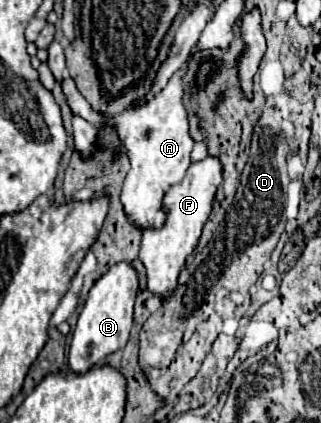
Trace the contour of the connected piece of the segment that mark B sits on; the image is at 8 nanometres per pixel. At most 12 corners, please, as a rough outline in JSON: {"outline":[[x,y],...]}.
{"outline":[[115,263],[87,293],[69,347],[85,373],[121,349],[139,273]]}

